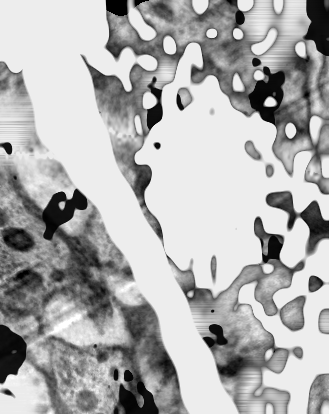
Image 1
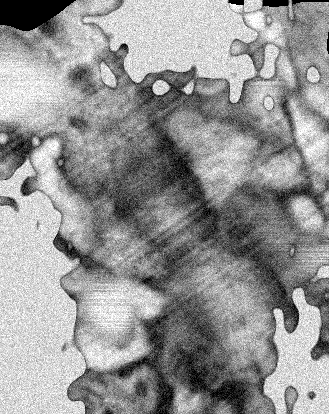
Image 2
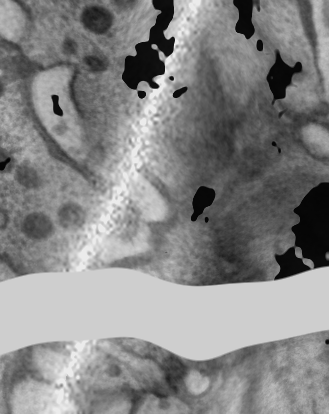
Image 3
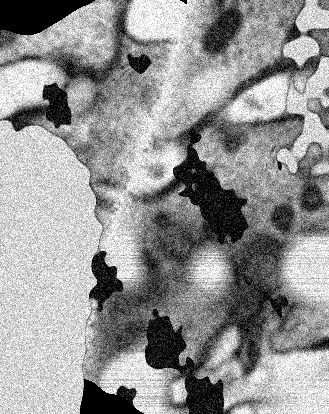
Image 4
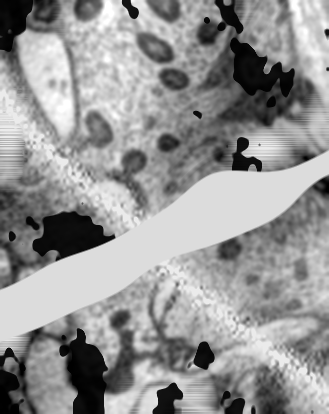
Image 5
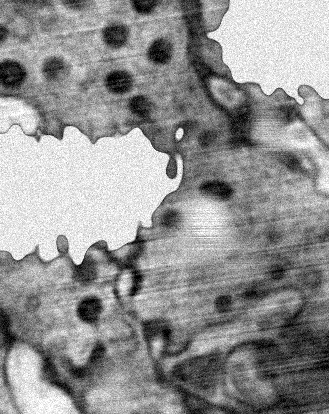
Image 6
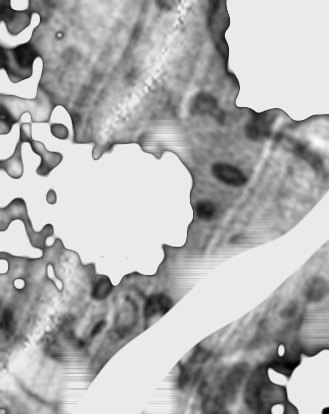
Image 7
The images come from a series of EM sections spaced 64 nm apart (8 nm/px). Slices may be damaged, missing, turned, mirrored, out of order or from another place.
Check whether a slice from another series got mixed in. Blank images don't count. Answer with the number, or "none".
none

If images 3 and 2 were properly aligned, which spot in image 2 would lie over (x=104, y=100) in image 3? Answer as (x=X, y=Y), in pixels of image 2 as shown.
(x=94, y=169)

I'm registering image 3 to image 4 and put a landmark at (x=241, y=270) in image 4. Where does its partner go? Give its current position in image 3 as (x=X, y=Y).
(x=238, y=112)

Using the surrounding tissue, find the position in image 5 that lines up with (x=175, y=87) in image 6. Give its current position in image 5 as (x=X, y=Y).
(x=212, y=69)

